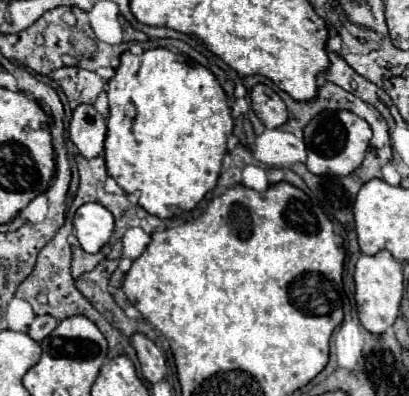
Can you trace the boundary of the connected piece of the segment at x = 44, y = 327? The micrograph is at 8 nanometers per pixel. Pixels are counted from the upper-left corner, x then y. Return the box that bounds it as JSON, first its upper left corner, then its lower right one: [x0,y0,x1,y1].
[28,316,58,342]

